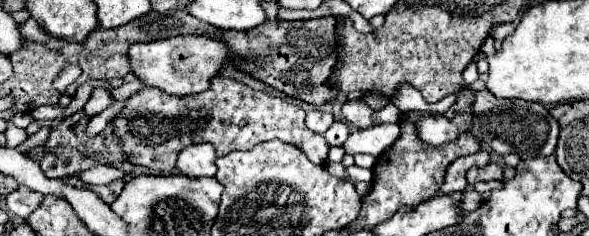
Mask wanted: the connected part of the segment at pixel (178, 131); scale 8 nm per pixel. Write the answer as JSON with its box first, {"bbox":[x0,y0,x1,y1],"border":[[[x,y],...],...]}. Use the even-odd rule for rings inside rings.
{"bbox":[114,76,330,172],"border":[[[216,76],[210,88],[200,94],[172,96],[158,88],[144,88],[126,100],[126,108],[114,118],[114,126],[116,134],[120,134],[120,142],[124,142],[126,154],[132,154],[132,164],[160,172],[172,172],[178,152],[188,144],[210,142],[218,156],[226,156],[234,150],[252,150],[258,142],[274,138],[302,146],[312,162],[324,164],[330,146],[324,136],[312,134],[312,130],[306,128],[304,116],[306,112],[300,106],[284,98]]]}

